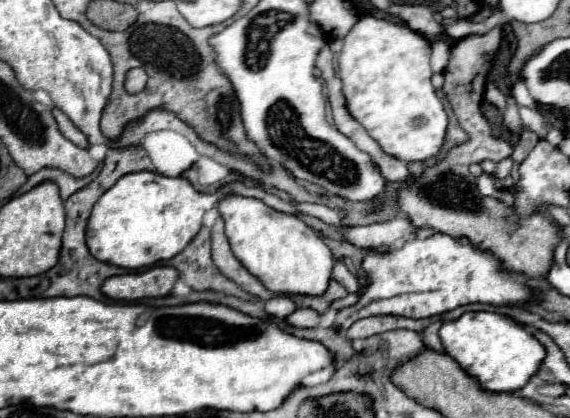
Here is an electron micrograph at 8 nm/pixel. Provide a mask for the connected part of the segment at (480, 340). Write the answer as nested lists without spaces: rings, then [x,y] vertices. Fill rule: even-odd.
[[[466,312],[458,320],[444,322],[438,330],[440,340],[466,374],[478,378],[486,392],[516,392],[534,376],[546,356],[544,346],[512,318],[492,312]]]

